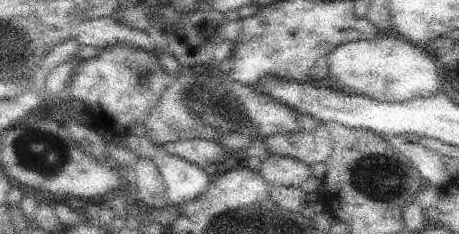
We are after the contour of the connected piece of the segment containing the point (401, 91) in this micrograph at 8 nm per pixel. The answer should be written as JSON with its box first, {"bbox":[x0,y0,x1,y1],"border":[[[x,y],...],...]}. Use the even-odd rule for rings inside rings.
{"bbox":[329,34,443,102],"border":[[[380,34],[374,41],[346,42],[330,52],[329,77],[349,92],[383,102],[407,102],[443,91],[438,63],[429,51],[397,34]]]}

